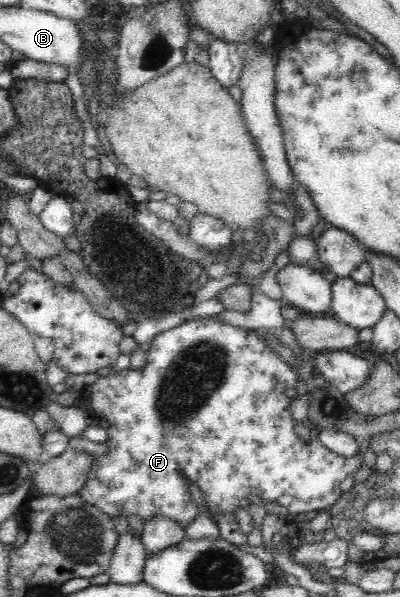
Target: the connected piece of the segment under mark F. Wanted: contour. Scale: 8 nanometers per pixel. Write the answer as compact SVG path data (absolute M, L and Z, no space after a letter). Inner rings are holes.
M213 317L196 318L196 320L188 320L184 324L180 324L172 330L161 332L151 340L150 348L146 351L146 365L140 369L126 368L122 371L109 374L104 378L99 378L89 387L85 387L80 391L81 403L86 407L82 408L86 413L90 414L93 419L104 421L106 423L106 440L103 442L106 446L105 454L95 455L91 458L89 464L90 470L86 475L86 484L78 490L76 494L86 504L95 506L100 512L108 515L110 518L128 518L128 516L136 516L142 522L156 518L156 516L165 516L170 520L178 523L180 528L186 528L186 516L182 516L182 504L178 504L178 484L186 484L189 480L192 485L198 486L211 512L218 514L236 514L238 508L248 509L250 506L249 496L258 496L265 502L278 503L284 506L290 513L312 512L313 510L323 510L332 506L332 504L341 500L340 486L350 476L354 476L356 472L360 472L363 459L360 456L354 458L346 458L338 456L331 450L328 450L314 434L310 443L304 443L296 437L294 433L294 425L291 417L290 399L284 395L288 388L297 386L298 375L294 368L288 364L284 364L278 355L264 343L260 334L254 330L242 329L233 322L224 326L221 322L216 321ZM160 502L168 502L174 508L154 508L160 506Z

